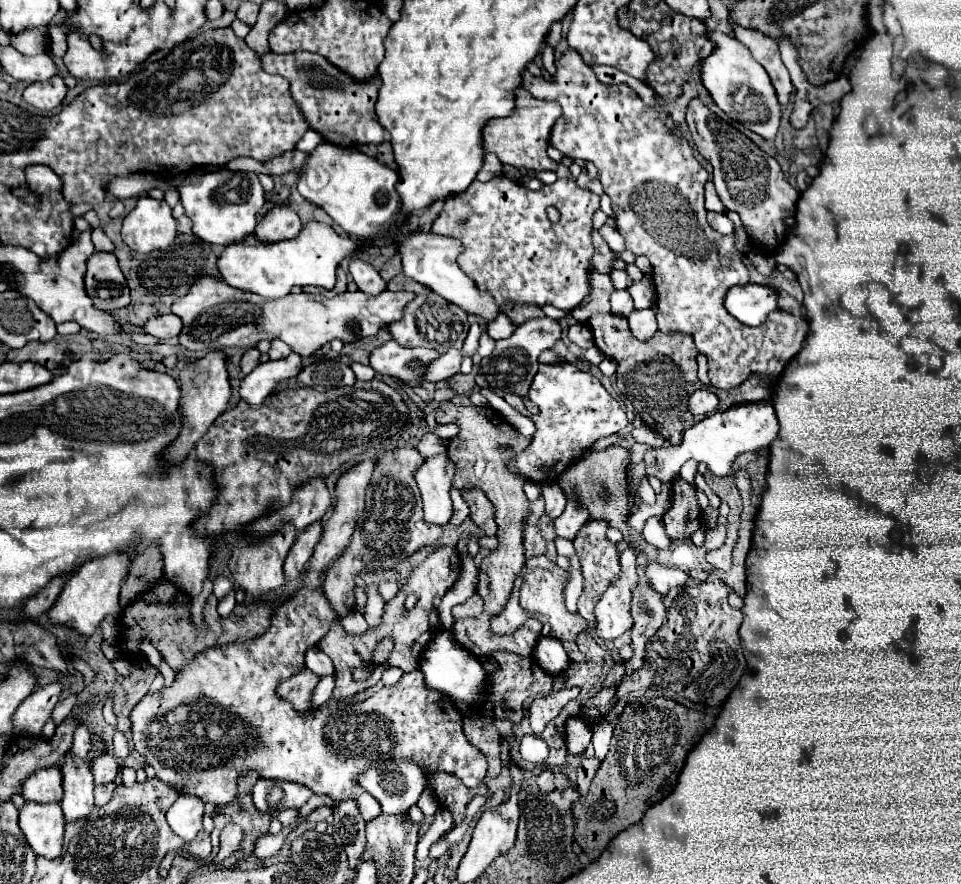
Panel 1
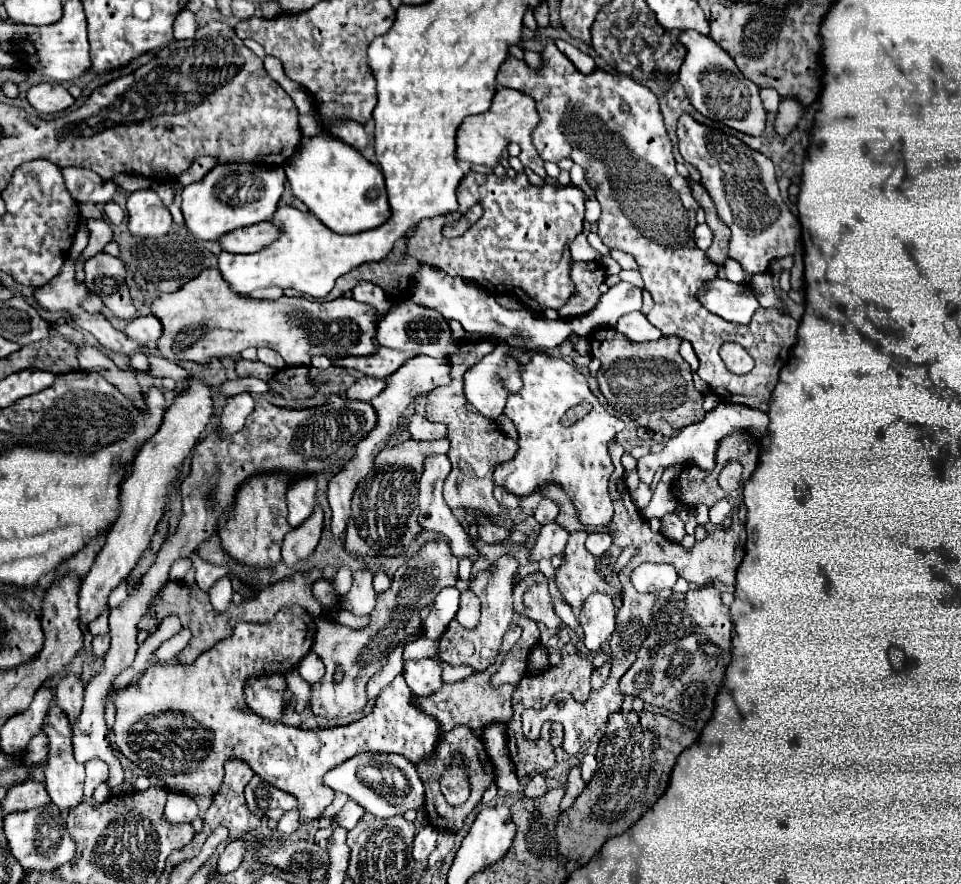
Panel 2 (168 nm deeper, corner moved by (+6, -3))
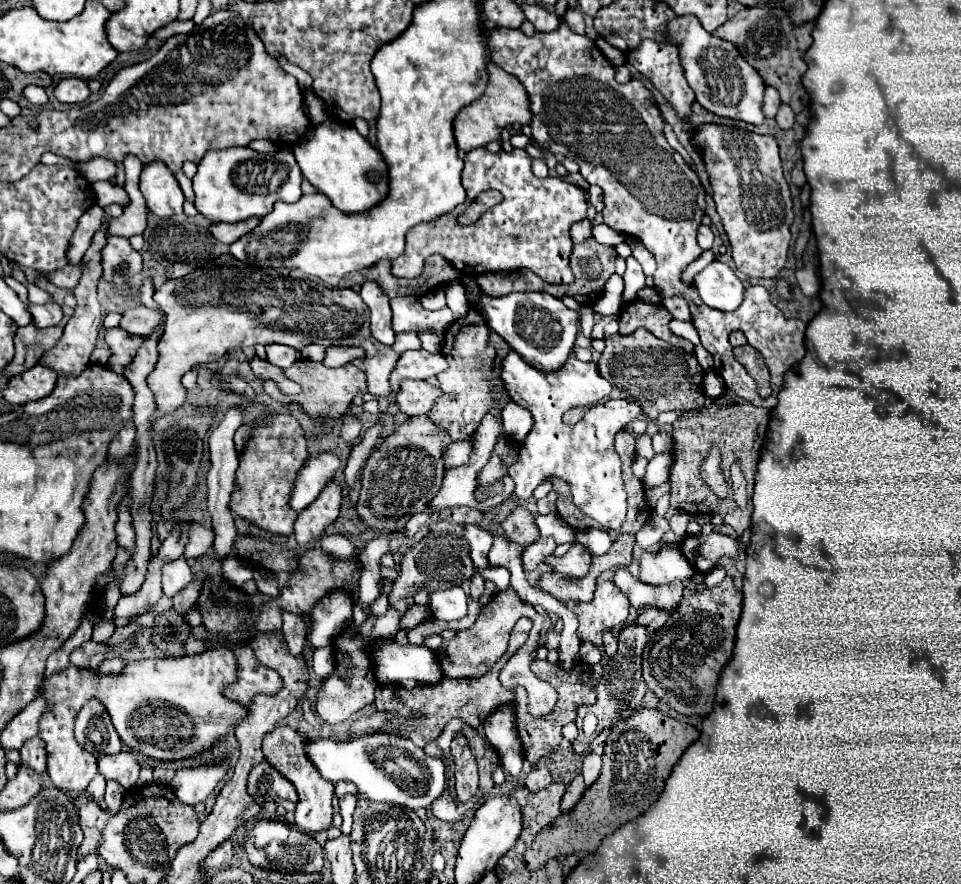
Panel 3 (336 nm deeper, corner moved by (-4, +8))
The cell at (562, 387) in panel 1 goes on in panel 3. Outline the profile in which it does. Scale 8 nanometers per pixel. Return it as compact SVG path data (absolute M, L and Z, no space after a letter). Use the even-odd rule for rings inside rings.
M510 352L502 362L502 382L510 398L524 406L528 416L534 416L534 428L526 436L520 448L520 460L516 460L508 474L516 482L514 494L518 498L532 498L534 488L552 476L568 482L574 504L584 516L596 520L604 530L620 530L626 518L626 490L622 484L620 456L614 450L614 434L642 414L640 404L628 400L609 400L604 409L595 409L610 394L610 384L598 374L596 362L582 362L574 354L556 372L540 372L528 362L520 360L516 352ZM574 406L592 406L583 419L568 426L562 422L562 414Z

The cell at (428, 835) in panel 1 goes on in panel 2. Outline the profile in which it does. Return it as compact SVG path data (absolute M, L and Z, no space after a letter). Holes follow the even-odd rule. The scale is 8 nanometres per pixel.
M424 825L424 829L414 839L414 859L418 863L426 863L428 855L434 851L438 839L438 829L434 825Z

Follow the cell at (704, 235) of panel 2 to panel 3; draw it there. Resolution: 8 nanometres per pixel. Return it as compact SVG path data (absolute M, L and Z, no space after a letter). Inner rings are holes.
M700 226L698 228L698 244L700 244L700 248L710 250L712 242L714 242L714 234L712 234L710 226Z

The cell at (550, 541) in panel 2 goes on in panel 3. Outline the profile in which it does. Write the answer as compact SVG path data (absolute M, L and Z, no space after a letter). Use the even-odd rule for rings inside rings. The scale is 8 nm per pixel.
M544 538L544 542L536 542L536 544L530 544L524 548L522 552L522 564L524 564L524 570L534 570L542 558L550 556L556 548L556 542L552 538Z

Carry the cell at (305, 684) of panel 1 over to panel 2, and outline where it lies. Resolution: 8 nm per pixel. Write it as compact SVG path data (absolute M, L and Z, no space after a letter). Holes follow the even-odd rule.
M282 673L254 677L246 685L246 703L258 715L270 721L280 721L286 713L286 703L284 703L286 689L288 689L288 683Z

